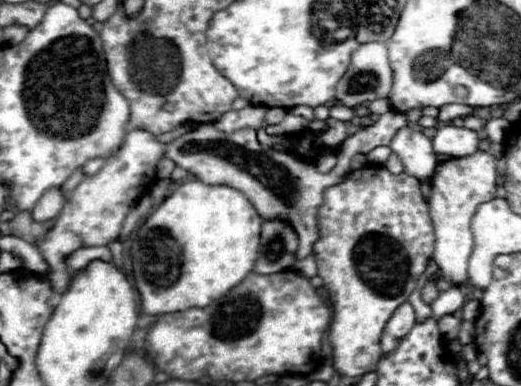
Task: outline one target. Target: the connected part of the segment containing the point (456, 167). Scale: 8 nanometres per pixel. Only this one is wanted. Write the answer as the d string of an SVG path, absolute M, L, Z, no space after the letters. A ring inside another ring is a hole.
M477 150L467 158L449 158L437 162L437 168L429 182L429 212L435 226L435 252L433 260L437 264L437 272L431 280L445 278L447 282L463 284L467 280L467 258L473 248L471 236L471 218L479 204L495 198L497 190L497 170L495 158L489 152Z

